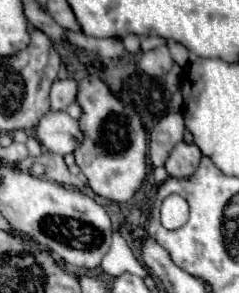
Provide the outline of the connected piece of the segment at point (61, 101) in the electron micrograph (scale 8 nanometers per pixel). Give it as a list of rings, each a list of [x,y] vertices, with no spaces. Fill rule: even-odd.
[[[58,79],[52,85],[52,93],[50,93],[50,101],[52,101],[52,109],[66,109],[74,99],[76,99],[76,81],[74,79]]]

